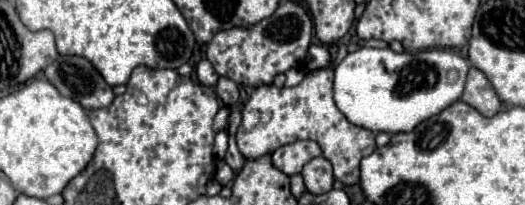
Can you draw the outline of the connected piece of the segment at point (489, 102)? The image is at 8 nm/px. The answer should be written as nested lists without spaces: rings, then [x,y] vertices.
[[[474,66],[468,70],[468,80],[466,80],[462,100],[472,108],[476,108],[478,112],[482,112],[484,116],[494,116],[502,106],[494,86],[488,82],[484,72],[480,72]]]

